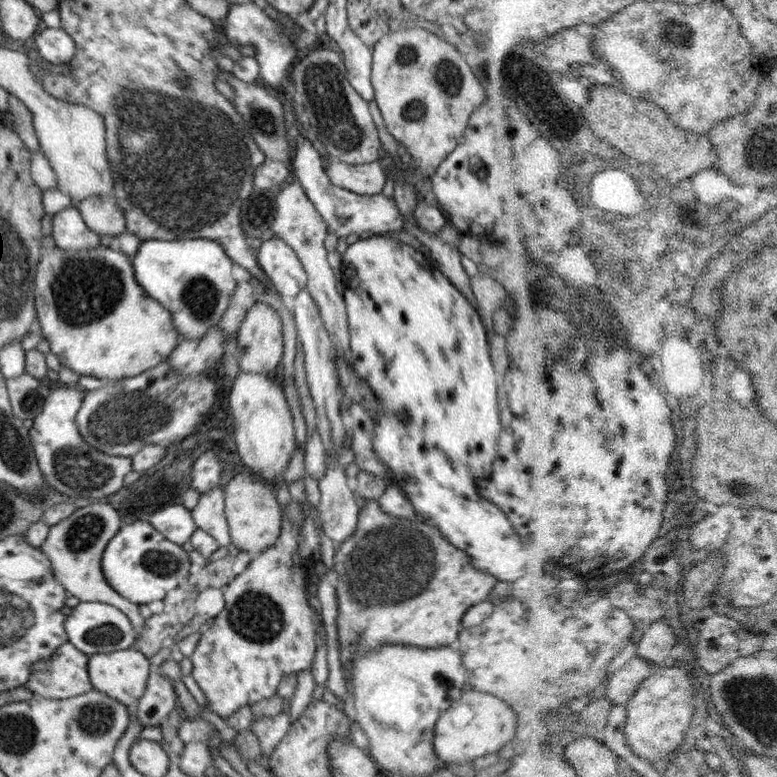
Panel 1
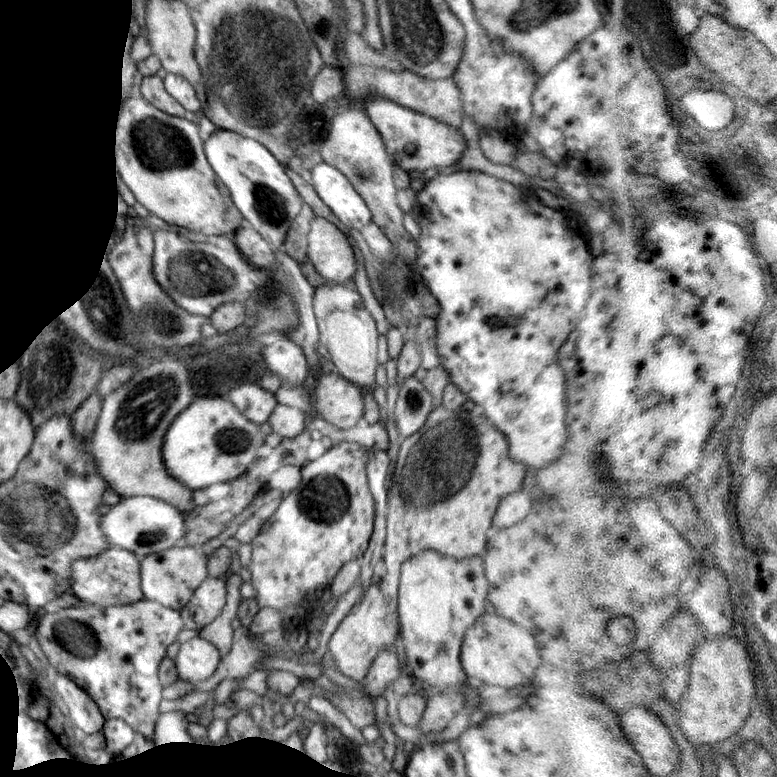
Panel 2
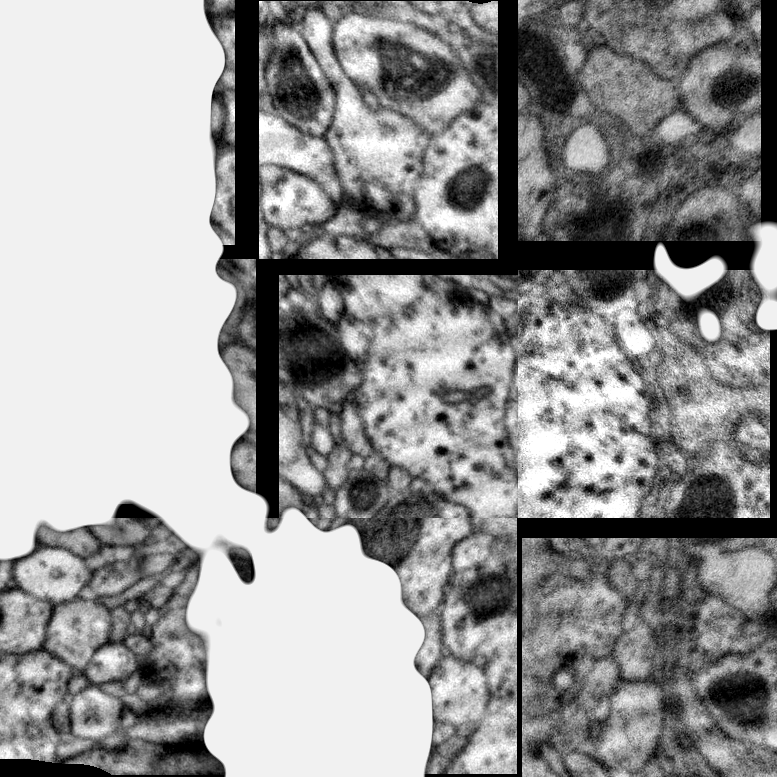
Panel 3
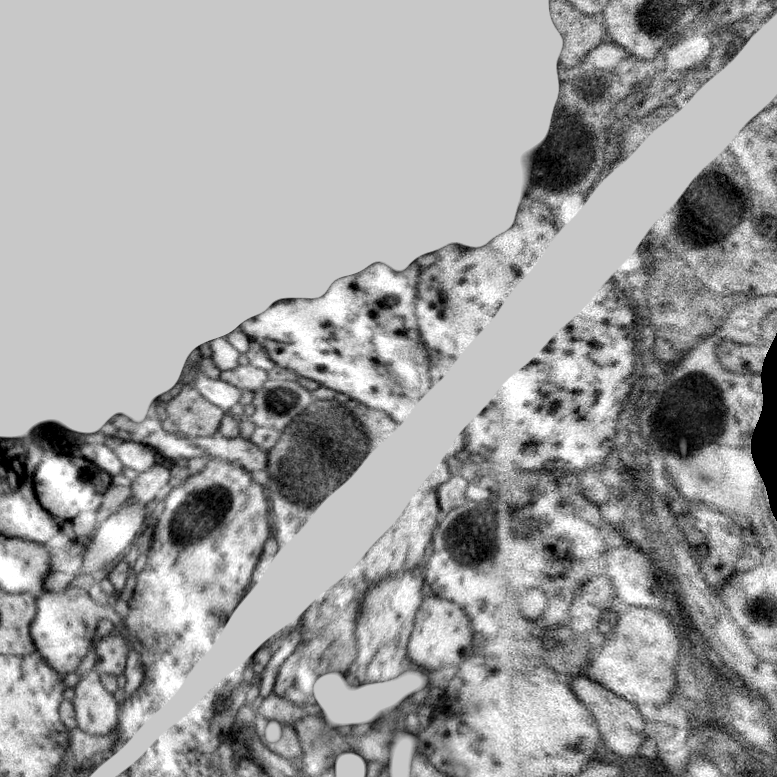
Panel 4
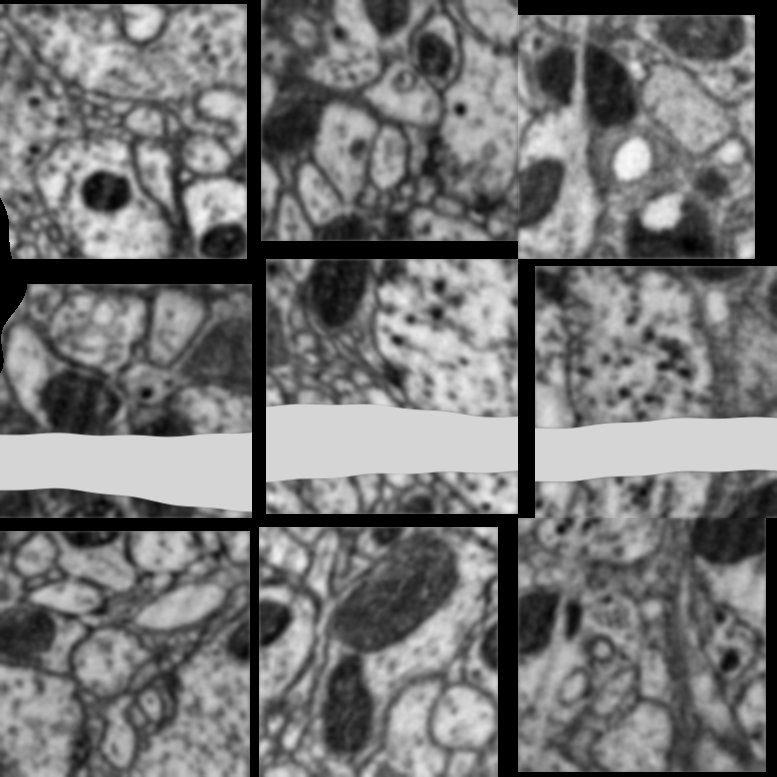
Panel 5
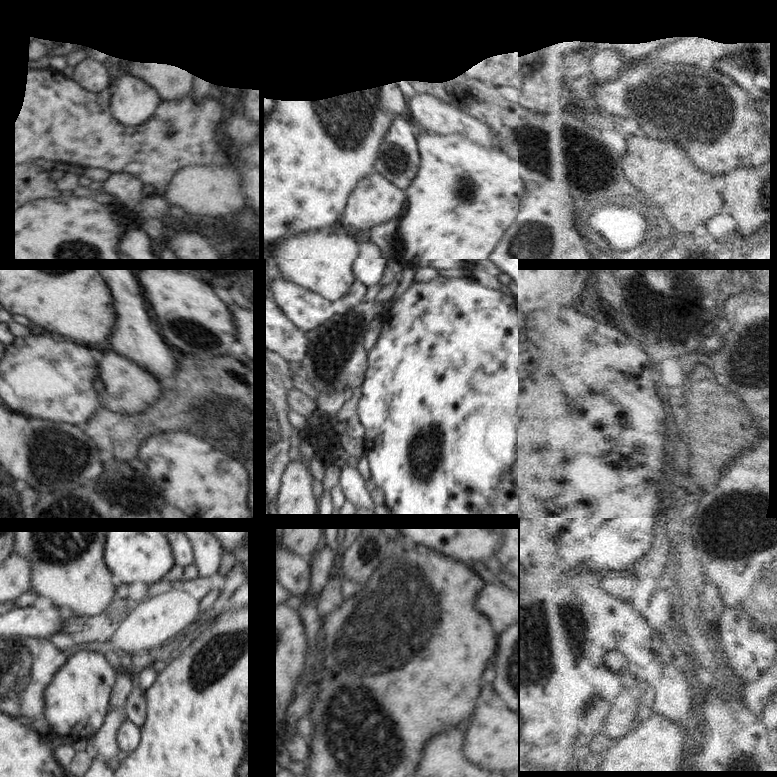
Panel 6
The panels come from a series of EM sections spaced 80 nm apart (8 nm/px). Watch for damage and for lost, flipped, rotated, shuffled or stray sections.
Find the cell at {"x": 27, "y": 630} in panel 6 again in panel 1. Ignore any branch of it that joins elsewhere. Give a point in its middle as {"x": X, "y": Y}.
{"x": 97, "y": 628}

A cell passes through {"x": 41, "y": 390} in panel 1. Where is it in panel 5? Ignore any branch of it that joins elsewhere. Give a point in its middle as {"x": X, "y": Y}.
{"x": 44, "y": 297}

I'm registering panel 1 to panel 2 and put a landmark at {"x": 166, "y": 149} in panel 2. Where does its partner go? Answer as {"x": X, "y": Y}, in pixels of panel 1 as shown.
{"x": 92, "y": 296}

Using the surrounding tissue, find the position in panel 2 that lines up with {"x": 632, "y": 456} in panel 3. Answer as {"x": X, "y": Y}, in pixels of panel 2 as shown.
{"x": 721, "y": 365}

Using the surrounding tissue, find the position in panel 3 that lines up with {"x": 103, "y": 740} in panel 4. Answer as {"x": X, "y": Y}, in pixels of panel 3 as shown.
{"x": 94, "y": 740}

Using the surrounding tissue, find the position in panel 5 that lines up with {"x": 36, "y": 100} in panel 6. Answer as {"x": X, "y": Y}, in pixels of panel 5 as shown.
{"x": 44, "y": 22}

